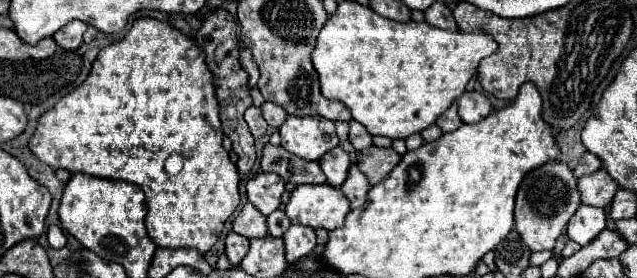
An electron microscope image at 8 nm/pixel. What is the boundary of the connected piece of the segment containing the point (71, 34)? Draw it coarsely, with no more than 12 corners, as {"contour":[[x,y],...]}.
{"contour":[[71,21],[55,33],[65,51],[75,51],[83,43],[87,25]]}

